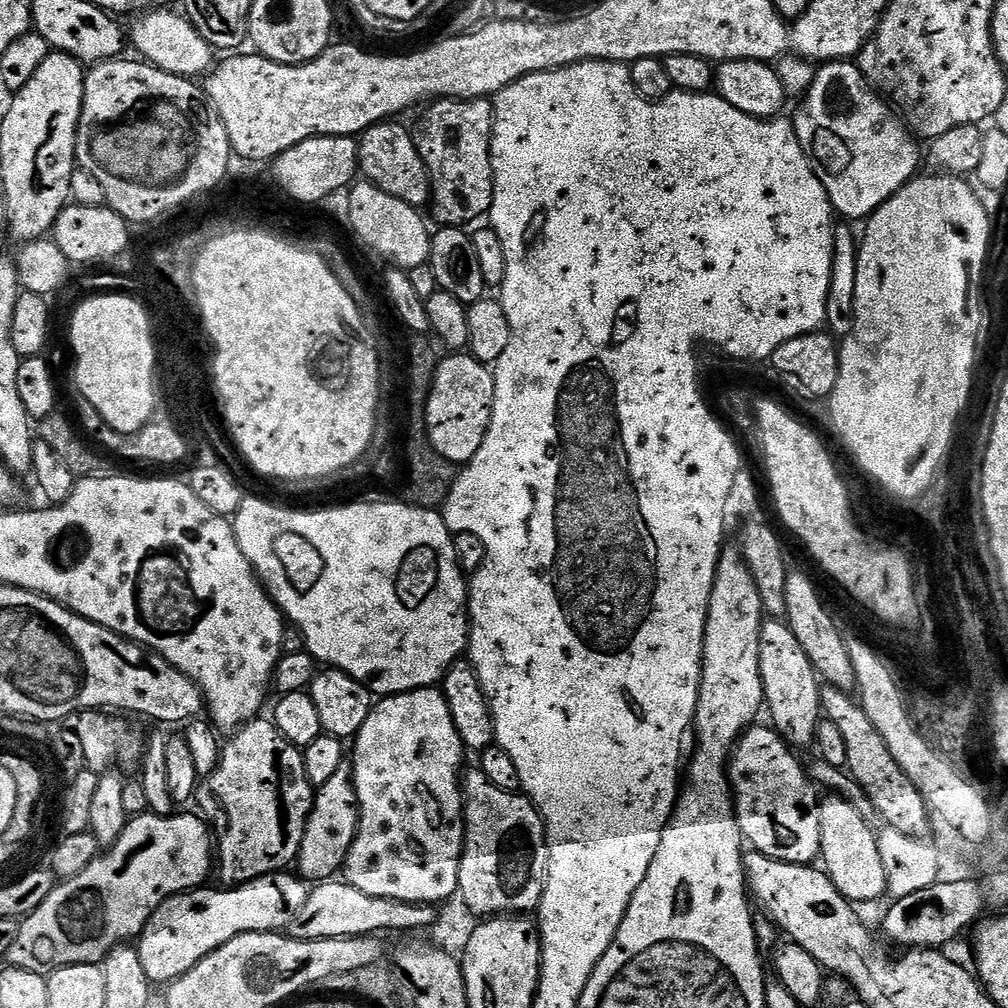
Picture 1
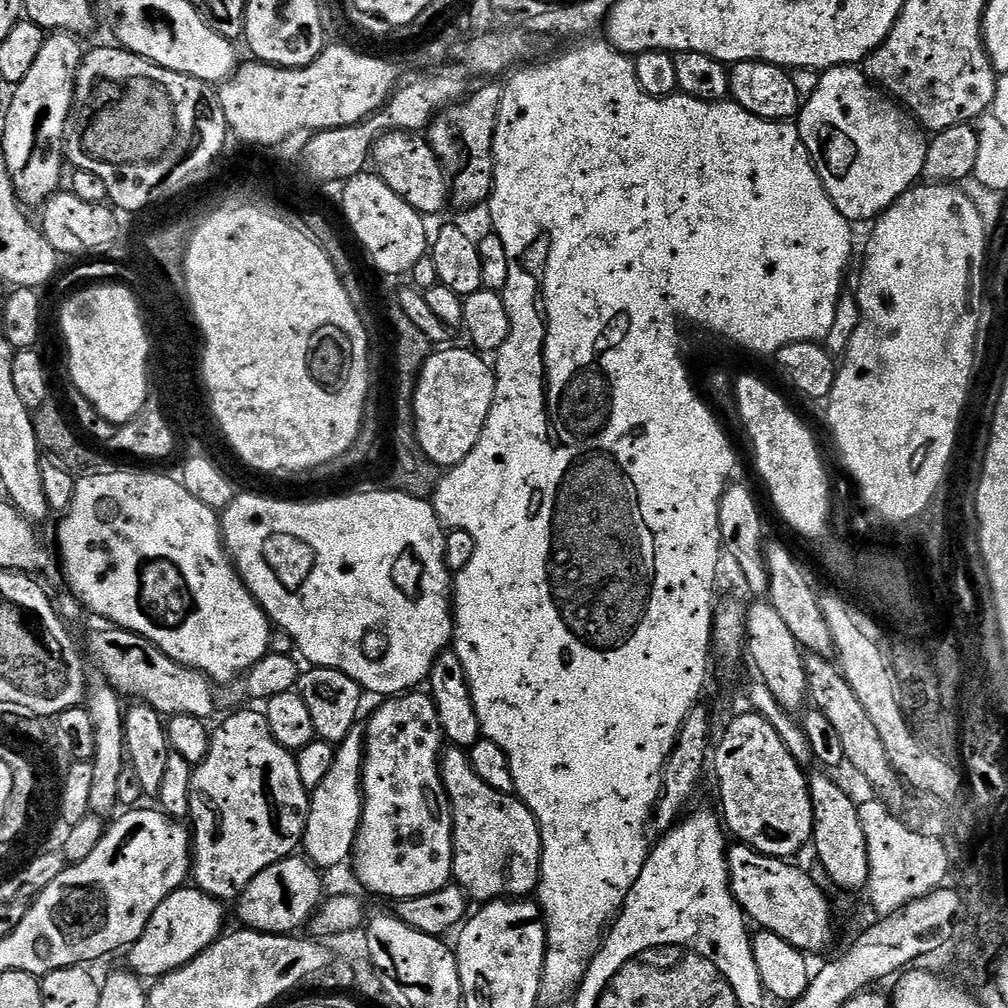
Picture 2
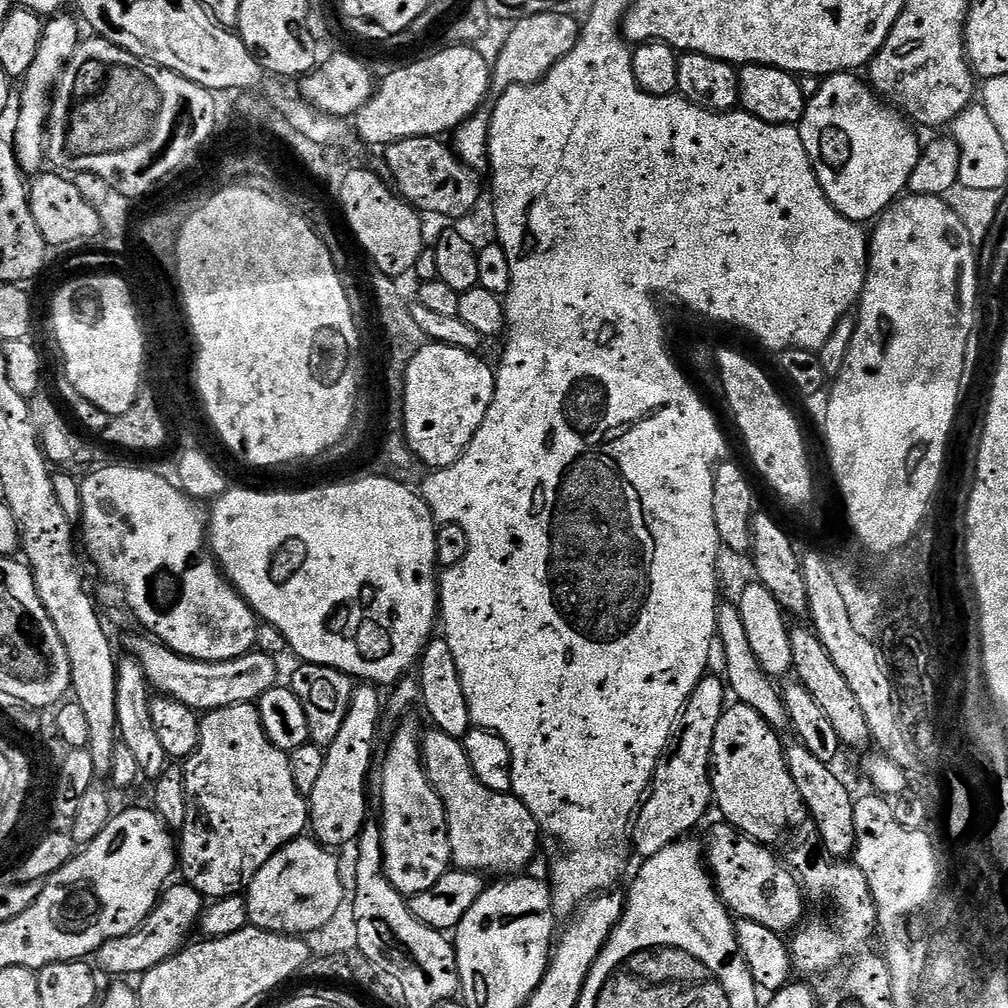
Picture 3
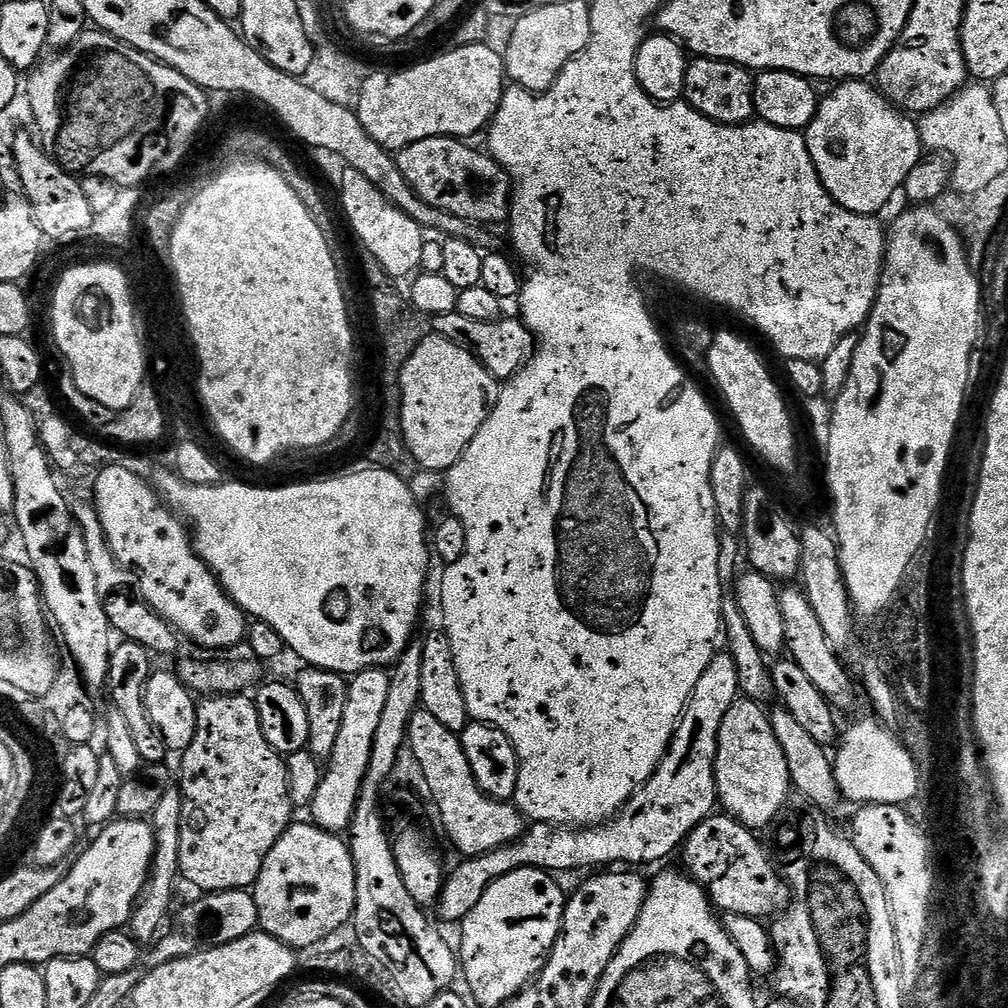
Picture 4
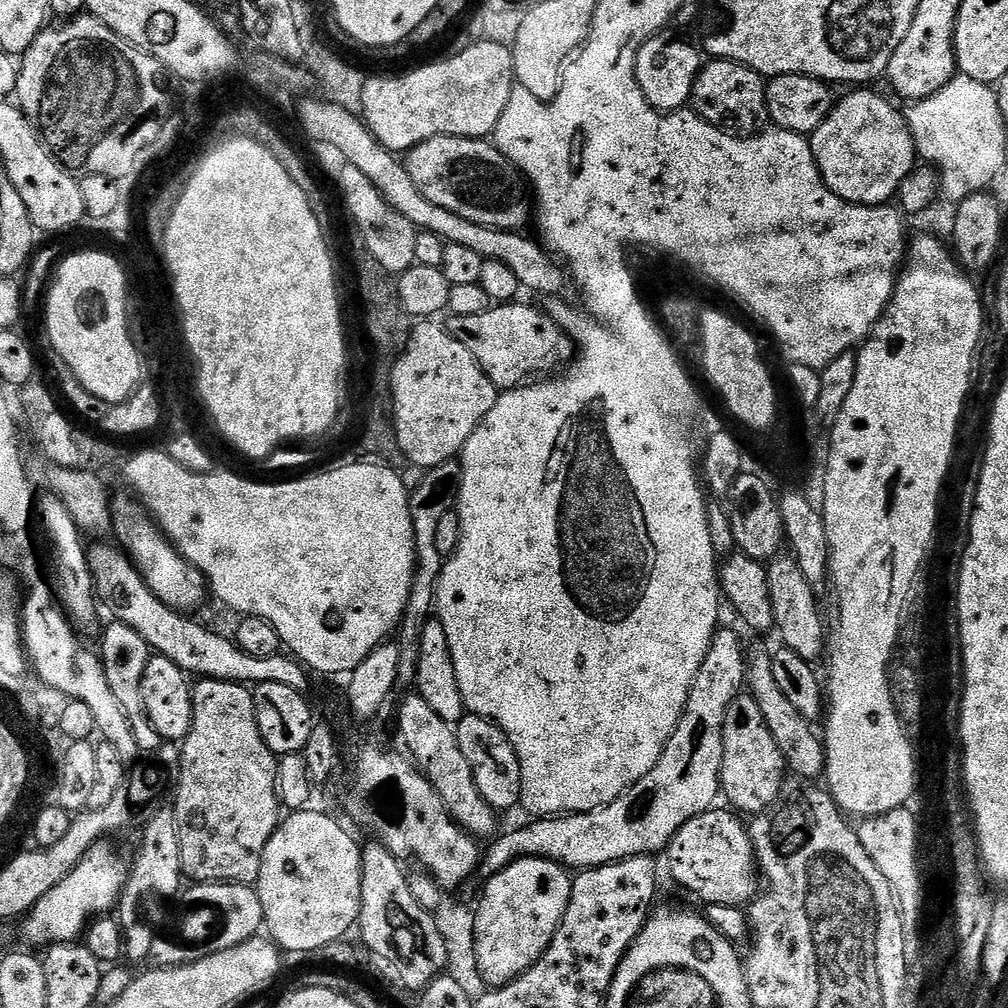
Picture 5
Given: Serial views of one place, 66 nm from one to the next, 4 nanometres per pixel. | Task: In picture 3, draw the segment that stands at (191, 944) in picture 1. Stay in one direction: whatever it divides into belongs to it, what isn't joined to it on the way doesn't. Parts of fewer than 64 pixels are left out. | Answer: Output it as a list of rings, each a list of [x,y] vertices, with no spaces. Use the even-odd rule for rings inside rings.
[[[315,838],[292,840],[258,874],[246,889],[248,902],[248,918],[251,927],[260,928],[264,932],[276,932],[280,936],[305,938],[311,931],[322,930],[345,907],[344,880],[340,877],[340,864],[336,861],[337,853],[329,850]],[[187,882],[173,883],[165,891],[161,901],[156,905],[152,915],[144,921],[143,928],[131,936],[123,936],[106,943],[95,953],[94,960],[99,971],[111,978],[139,978],[154,966],[164,964],[189,943],[192,931],[197,931],[206,908],[205,897],[194,890]],[[176,884],[176,885],[175,885]],[[97,960],[97,961],[96,961]],[[100,963],[100,964],[99,964]],[[104,971],[104,972],[103,972]]]

